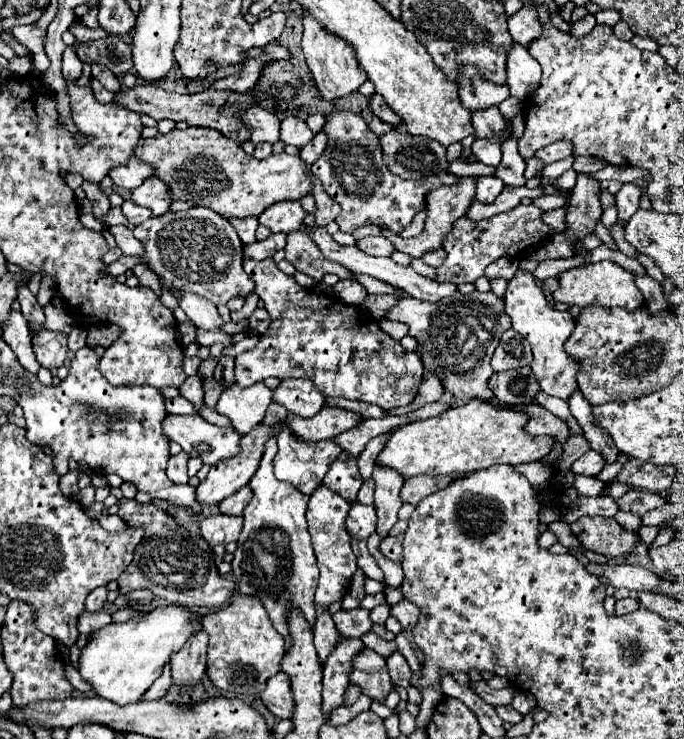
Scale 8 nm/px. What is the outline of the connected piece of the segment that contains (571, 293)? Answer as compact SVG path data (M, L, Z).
M597 262L581 268L571 268L559 276L559 290L553 294L555 302L565 302L569 306L607 306L607 308L627 308L633 312L633 308L643 306L643 294L633 284L635 276L627 270L623 270L615 262Z

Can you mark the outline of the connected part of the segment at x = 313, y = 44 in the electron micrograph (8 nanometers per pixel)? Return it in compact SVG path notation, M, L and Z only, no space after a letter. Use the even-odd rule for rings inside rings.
M305 10L305 16L303 16L303 26L305 26L305 32L303 32L301 48L303 48L305 62L309 66L309 72L313 74L313 80L317 84L321 98L331 102L331 100L337 100L337 98L343 98L343 96L357 92L359 86L367 82L367 74L363 70L359 70L353 48L347 42L339 40L337 36L323 32L319 22L315 22L315 18L311 18L307 10Z

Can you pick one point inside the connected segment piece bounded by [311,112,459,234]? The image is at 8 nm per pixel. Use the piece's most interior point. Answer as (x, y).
(352, 170)

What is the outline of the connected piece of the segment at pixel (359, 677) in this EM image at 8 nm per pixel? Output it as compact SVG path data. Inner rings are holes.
M365 648L355 658L349 680L351 680L351 684L359 684L369 698L379 700L379 702L383 702L385 696L389 694L389 690L393 690L385 658L369 648Z

